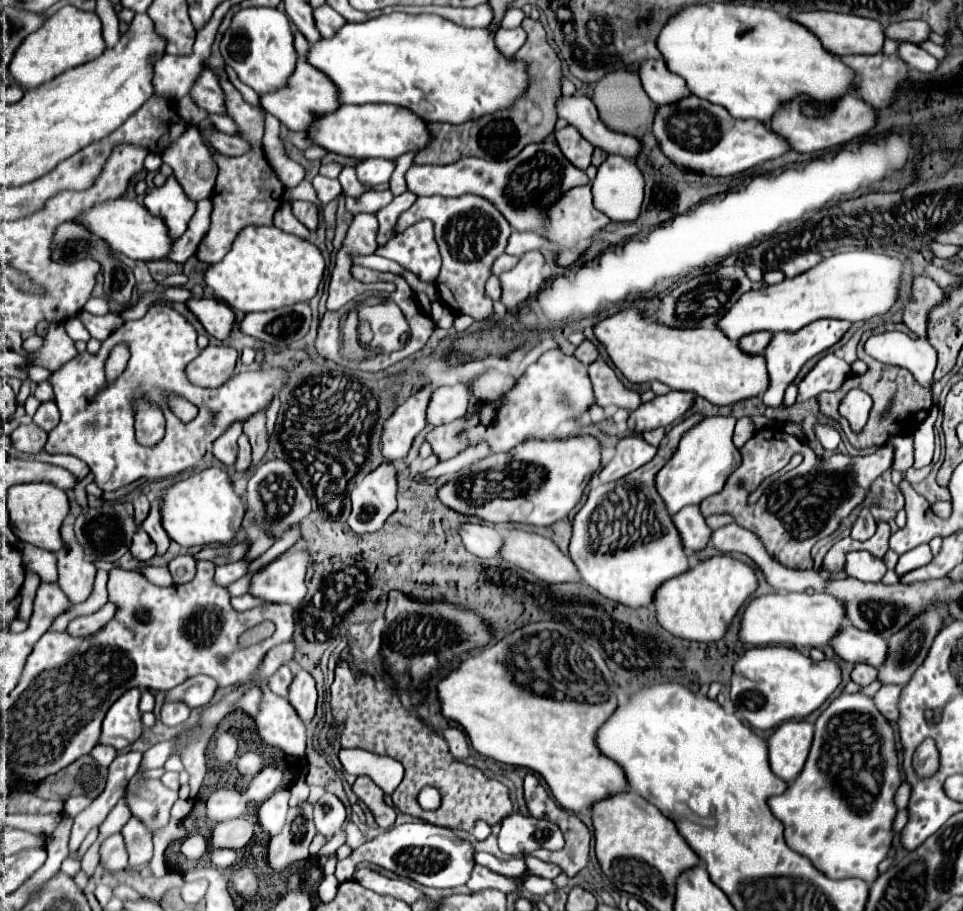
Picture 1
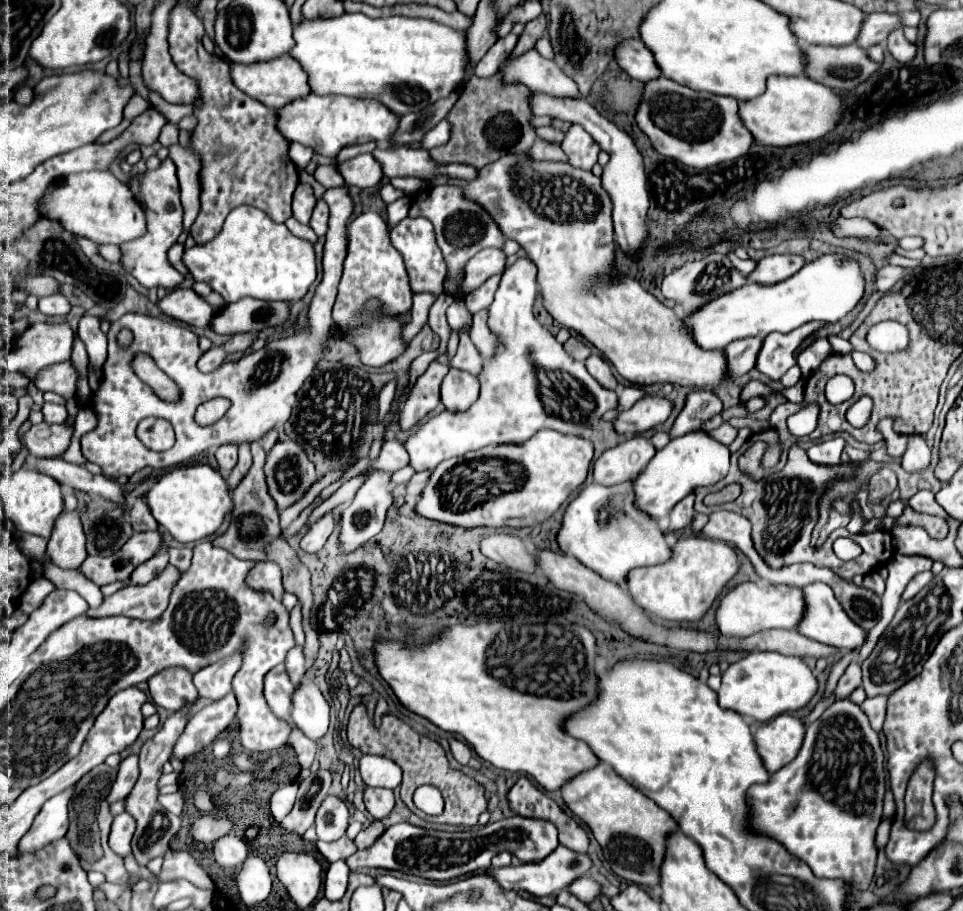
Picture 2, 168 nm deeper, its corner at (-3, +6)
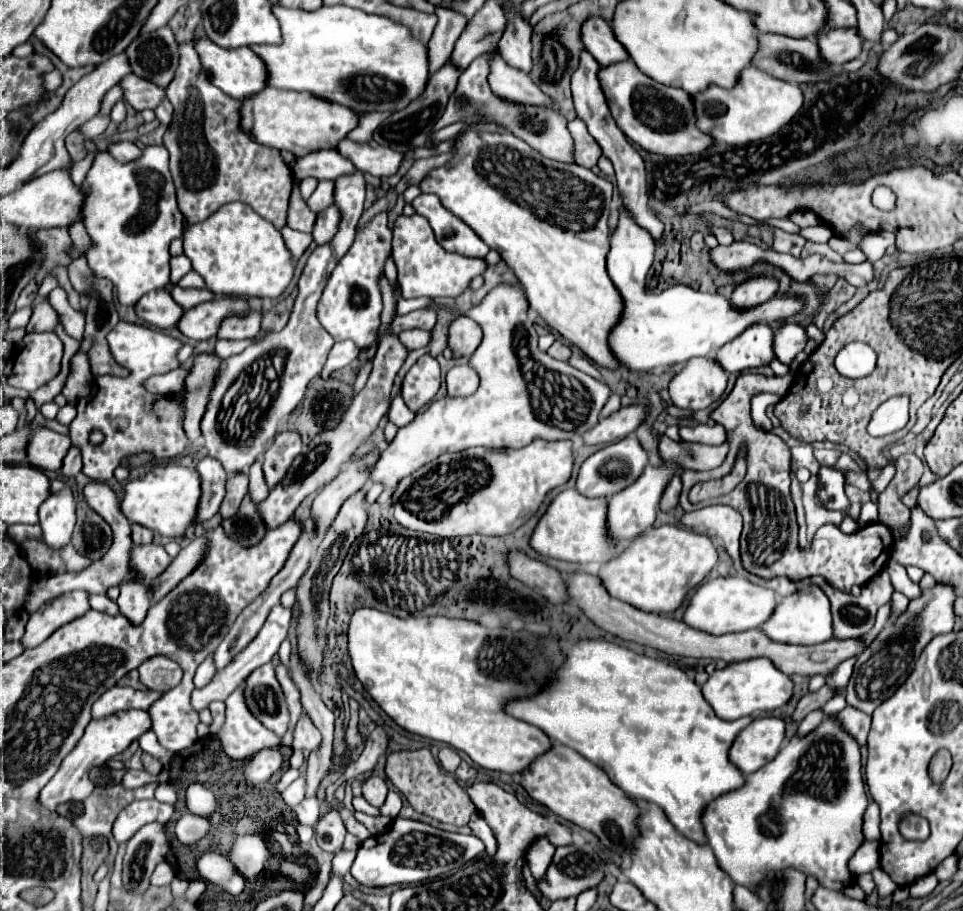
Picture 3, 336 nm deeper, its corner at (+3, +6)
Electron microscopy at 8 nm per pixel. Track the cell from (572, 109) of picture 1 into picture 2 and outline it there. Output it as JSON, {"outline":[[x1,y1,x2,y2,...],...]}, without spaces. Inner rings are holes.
{"outline":[[536,50,510,60,504,68,504,82,522,82,534,92,544,92,552,98,580,98,576,82,564,76,552,60,542,58]]}

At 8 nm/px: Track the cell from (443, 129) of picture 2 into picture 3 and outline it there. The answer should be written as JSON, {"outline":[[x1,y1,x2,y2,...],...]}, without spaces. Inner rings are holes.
{"outline":[[478,56,478,60,474,60,462,72,458,86,448,100,446,112,442,114,442,118,438,120,438,124,434,128,440,130,440,128,454,124,454,122,464,122,466,126,472,126,478,122,494,122,500,128,504,128,506,132,522,138,528,146,538,150,542,156,546,156,550,160,566,162,566,164,576,164,574,162,574,140,566,128,568,120,554,108,526,106,526,104,498,100,498,96,494,96,494,92,488,86,488,60,486,60,486,56]]}

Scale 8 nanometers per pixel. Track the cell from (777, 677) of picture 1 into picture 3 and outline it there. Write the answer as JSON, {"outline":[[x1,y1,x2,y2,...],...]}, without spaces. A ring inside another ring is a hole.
{"outline":[[752,658,732,662,716,670,702,686,702,694,722,720,738,720,742,716,760,716,768,710,784,706,792,696,792,680,782,674,768,658]]}

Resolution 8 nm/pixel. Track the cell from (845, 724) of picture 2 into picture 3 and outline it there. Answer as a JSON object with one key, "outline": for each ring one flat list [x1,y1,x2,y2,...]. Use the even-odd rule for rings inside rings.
{"outline":[[824,718,812,734,804,738,794,736,772,762,746,776,742,788,722,794,718,800,712,800,712,804,706,804,702,810,702,824,722,870,736,884,746,886,754,894,758,892,756,888,762,888,762,880,766,880,768,874,787,867,815,876,823,887,842,891,852,884,848,860,864,842,862,816,866,806,868,798,862,780,860,748,834,718]]}

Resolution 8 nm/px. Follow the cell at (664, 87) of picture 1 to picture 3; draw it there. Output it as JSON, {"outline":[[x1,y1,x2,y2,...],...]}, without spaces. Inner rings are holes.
{"outline":[[602,16,586,18,586,24,582,24,582,44,598,60,600,66,628,60,628,52,614,38,610,24,602,20]]}

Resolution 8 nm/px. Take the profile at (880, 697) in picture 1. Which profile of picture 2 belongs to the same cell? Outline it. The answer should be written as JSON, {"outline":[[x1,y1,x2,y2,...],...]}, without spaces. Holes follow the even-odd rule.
{"outline":[[874,696,874,698,866,698,862,702,862,710,868,714,868,718,872,722,872,728,878,730,878,732,882,730,882,724,884,724,886,700,888,700,888,696]]}

